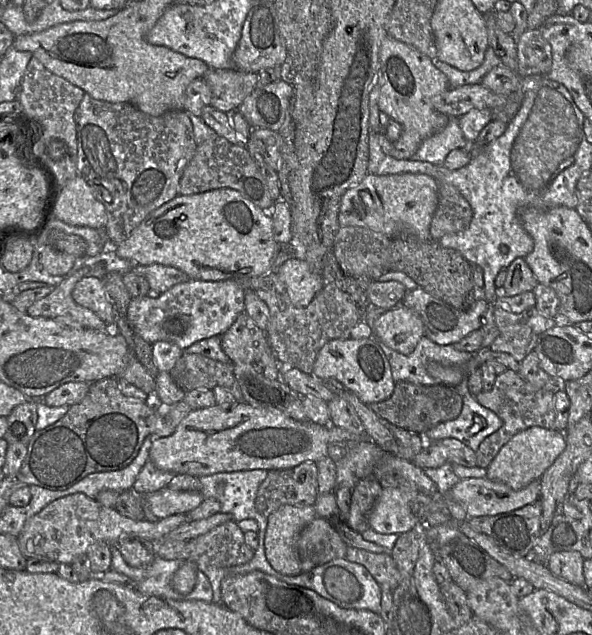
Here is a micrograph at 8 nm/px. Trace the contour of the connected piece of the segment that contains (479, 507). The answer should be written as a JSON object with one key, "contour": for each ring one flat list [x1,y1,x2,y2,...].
{"contour":[[484,478,461,479,449,490,449,498,460,504,468,519,508,513,540,499,541,480,514,490,505,483]]}

